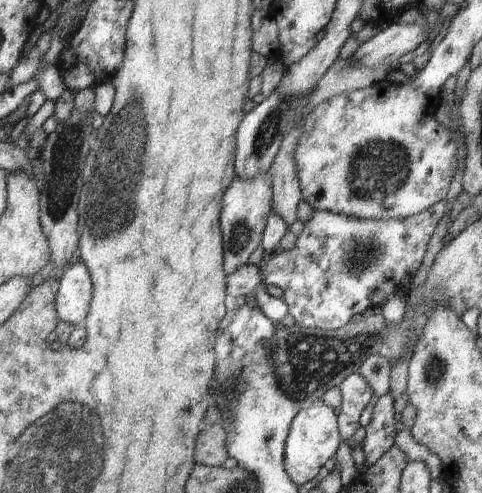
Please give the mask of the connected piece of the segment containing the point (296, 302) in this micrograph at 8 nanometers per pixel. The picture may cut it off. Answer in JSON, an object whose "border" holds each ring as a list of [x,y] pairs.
{"border":[[[440,200],[413,216],[389,220],[357,220],[355,216],[313,210],[311,219],[305,222],[301,233],[296,236],[294,247],[279,254],[273,253],[260,269],[263,282],[281,290],[281,299],[295,325],[335,330],[347,324],[353,314],[360,314],[366,308],[378,309],[387,296],[401,296],[405,290],[410,290],[413,286],[411,278],[421,265],[431,232],[449,208],[452,206]]]}

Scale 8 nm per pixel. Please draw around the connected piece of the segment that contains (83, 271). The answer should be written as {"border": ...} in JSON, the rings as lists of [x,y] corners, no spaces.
{"border":[[[77,261],[61,276],[61,284],[55,304],[59,320],[78,327],[83,325],[91,310],[93,284],[90,268],[83,261]]]}

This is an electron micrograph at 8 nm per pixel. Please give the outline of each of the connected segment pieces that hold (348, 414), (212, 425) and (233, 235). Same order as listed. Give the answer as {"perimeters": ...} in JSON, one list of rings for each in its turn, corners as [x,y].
{"perimeters":[[[[358,372],[346,376],[337,388],[341,395],[341,404],[339,414],[336,416],[336,423],[339,436],[347,444],[360,426],[359,414],[369,403],[372,392]]],[[[212,404],[199,424],[199,436],[195,440],[195,465],[221,467],[227,457],[225,422]]],[[[235,174],[235,184],[231,184],[227,196],[223,196],[223,269],[227,276],[247,265],[247,258],[259,245],[271,201],[272,190],[267,174],[255,174],[251,178],[239,178]]]]}

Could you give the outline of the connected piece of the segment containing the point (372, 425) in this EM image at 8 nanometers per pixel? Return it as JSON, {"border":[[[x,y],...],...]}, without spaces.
{"border":[[[383,394],[373,405],[369,423],[364,426],[365,436],[361,450],[365,456],[365,466],[371,466],[389,447],[393,445],[395,420],[393,420],[393,398]]]}

